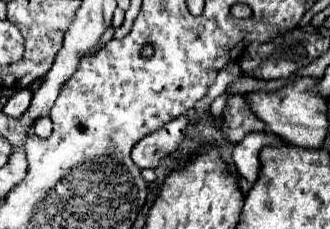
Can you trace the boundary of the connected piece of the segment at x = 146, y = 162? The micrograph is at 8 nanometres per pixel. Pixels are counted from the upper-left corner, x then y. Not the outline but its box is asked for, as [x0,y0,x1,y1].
[132,114,190,168]

